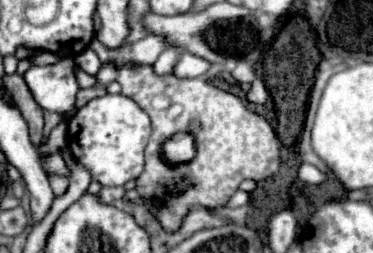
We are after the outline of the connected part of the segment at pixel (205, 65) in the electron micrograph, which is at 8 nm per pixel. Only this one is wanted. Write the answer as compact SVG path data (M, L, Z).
M184 52L184 56L180 56L176 68L174 68L174 74L180 76L180 78L194 78L194 76L200 76L204 72L208 72L212 66L212 62L196 56L196 54L190 54L190 52Z

